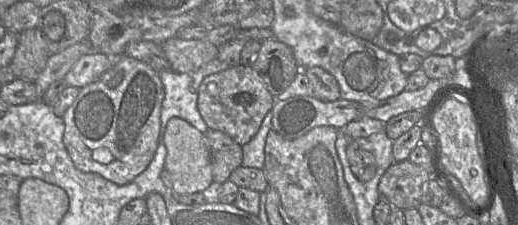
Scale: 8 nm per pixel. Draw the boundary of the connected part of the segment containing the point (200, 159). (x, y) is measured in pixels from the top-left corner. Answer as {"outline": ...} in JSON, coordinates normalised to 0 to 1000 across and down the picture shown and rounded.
{"outline":[[[336,520],[322,547],[315,631],[322,662],[319,751],[328,769],[336,862],[373,862],[402,836],[411,791],[407,684],[396,596],[359,533]]]}

